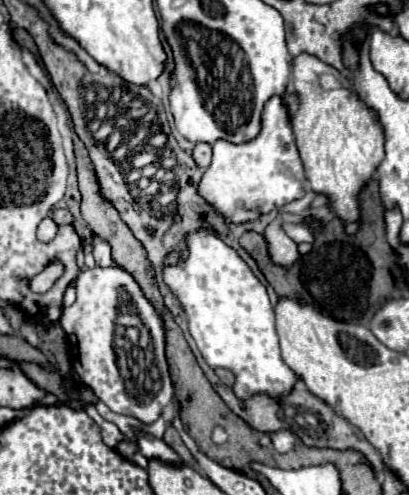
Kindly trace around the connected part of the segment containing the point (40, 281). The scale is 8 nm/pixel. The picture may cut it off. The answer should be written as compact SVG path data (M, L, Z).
M52 264L50 268L46 268L44 272L40 272L38 276L34 276L34 278L30 280L30 288L32 288L34 292L48 292L48 290L52 288L52 284L60 278L60 274L62 274L62 266Z

